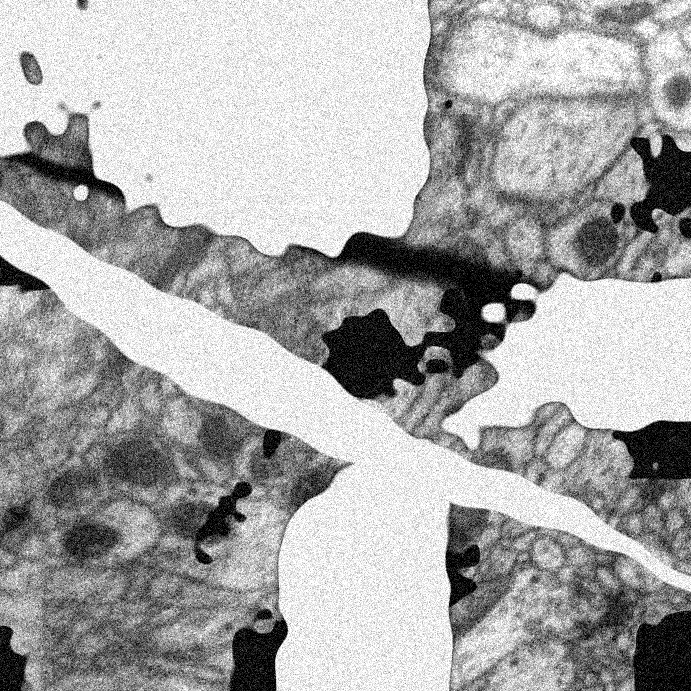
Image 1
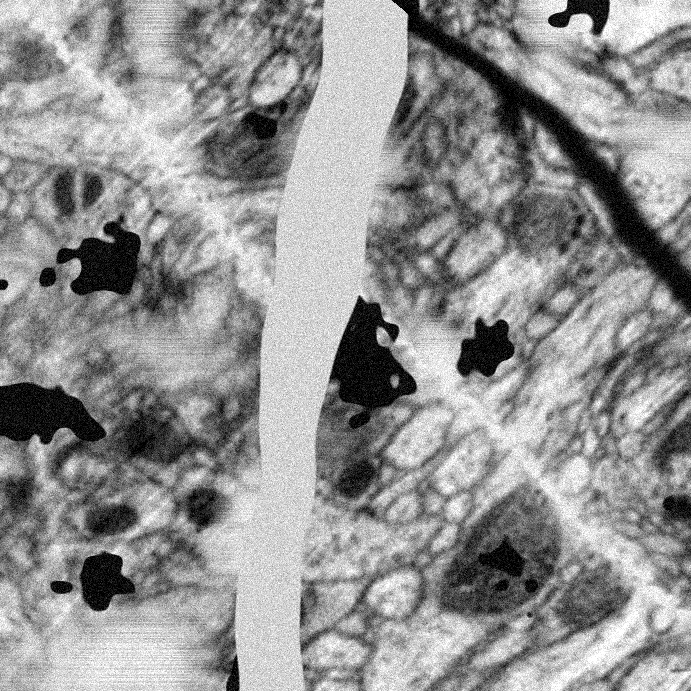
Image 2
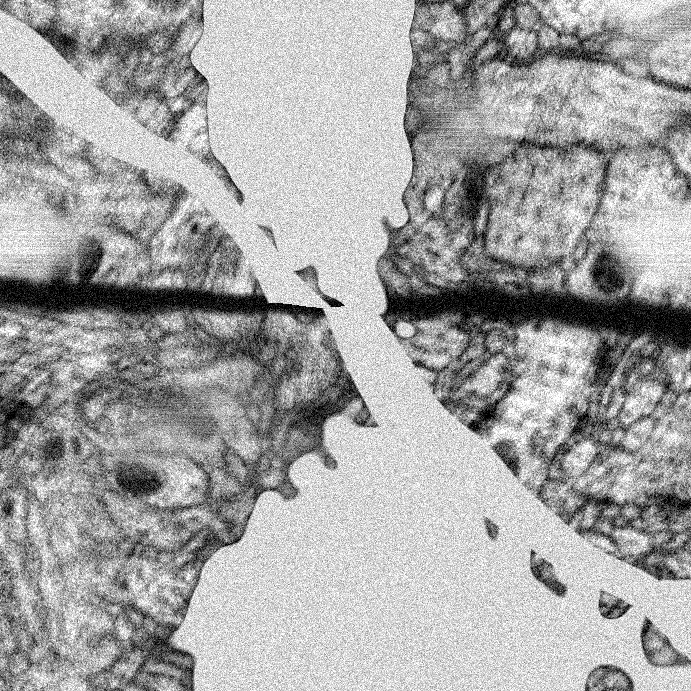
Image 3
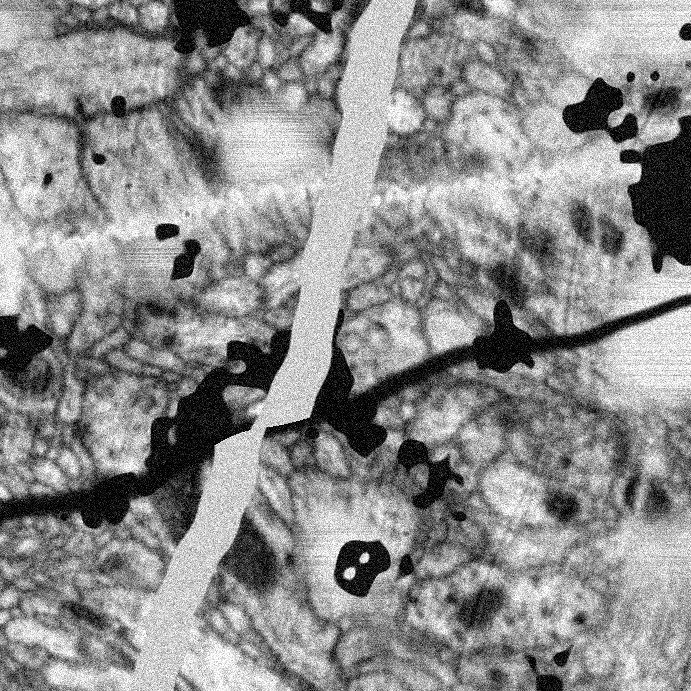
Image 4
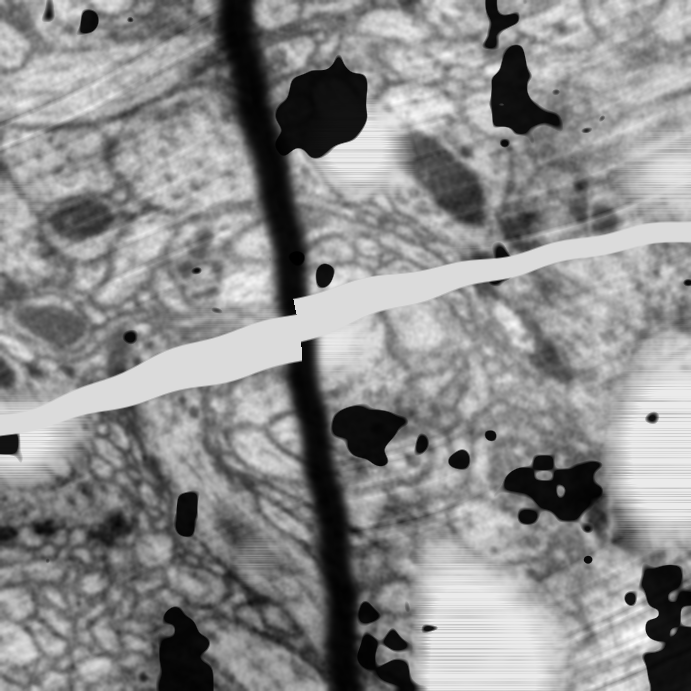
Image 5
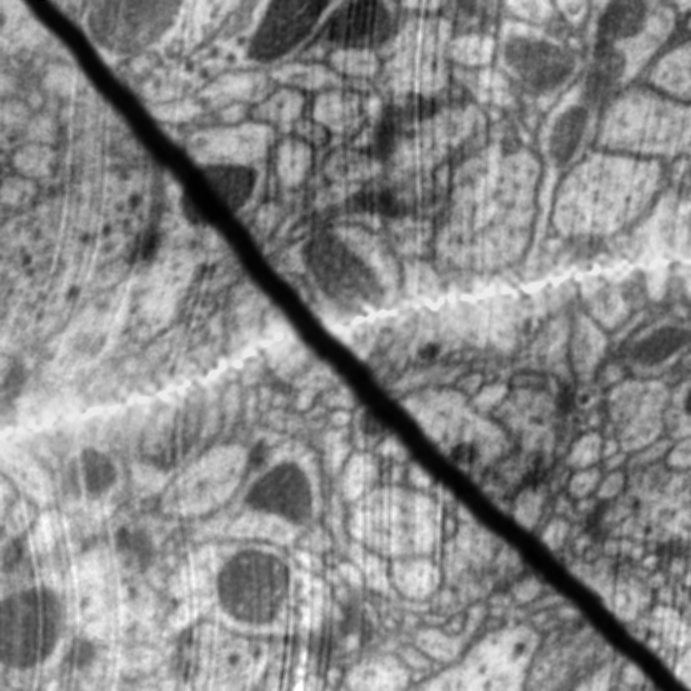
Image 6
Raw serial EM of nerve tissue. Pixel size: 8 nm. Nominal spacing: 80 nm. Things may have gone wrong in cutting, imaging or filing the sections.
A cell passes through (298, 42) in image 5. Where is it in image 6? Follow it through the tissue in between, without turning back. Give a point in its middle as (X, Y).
(340, 112)

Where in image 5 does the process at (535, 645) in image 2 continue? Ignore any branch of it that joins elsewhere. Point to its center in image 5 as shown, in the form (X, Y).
(200, 587)

